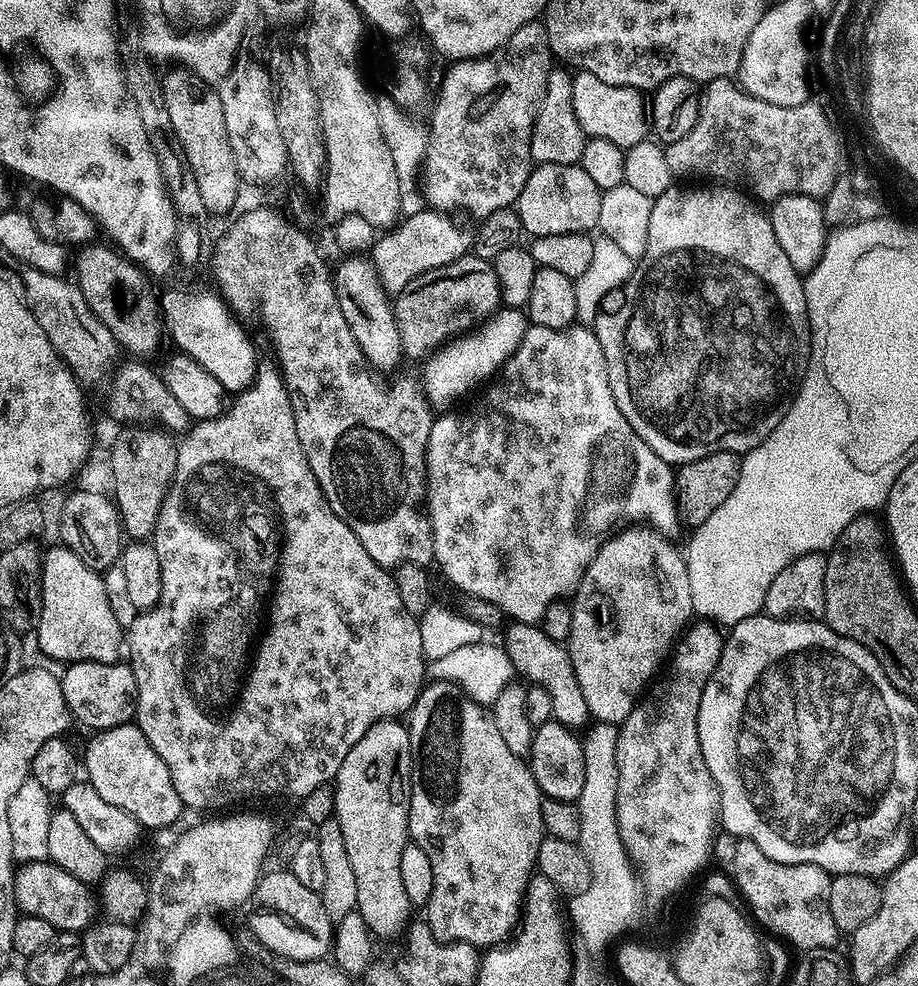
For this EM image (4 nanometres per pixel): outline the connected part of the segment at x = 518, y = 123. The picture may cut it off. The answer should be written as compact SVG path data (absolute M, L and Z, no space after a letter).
M533 22L514 30L496 51L473 60L455 61L451 67L444 76L440 97L435 97L431 107L432 133L426 136L422 191L433 209L466 208L483 218L494 210L512 208L522 194L522 186L526 186L526 178L532 173L531 132L547 96L547 78L554 69L554 57L543 23Z

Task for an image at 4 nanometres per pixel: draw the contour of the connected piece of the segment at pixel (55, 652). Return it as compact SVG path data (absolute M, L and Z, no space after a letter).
M57 546L42 556L40 569L40 623L34 629L34 637L40 648L52 660L75 662L117 663L122 656L122 627L114 618L104 589L104 578L94 571L78 554L69 548Z

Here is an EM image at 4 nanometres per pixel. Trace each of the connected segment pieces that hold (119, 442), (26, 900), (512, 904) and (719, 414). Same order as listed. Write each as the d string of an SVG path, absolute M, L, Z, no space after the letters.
M150 426L125 427L112 445L114 478L111 495L120 511L120 524L129 541L144 542L155 533L160 511L176 473L177 447L175 439Z
M51 862L25 863L16 873L16 907L25 916L46 918L57 933L80 934L92 927L97 919L98 904L92 901L87 883Z
M432 680L425 683L424 689L420 691L420 697L416 699L416 705L412 707L407 717L406 727L412 751L412 771L408 793L408 834L411 843L422 846L422 850L426 850L426 858L430 858L430 870L434 870L434 890L430 890L430 898L426 905L428 929L439 940L445 942L461 940L467 944L475 944L480 950L499 945L509 939L510 933L521 917L524 893L536 866L538 846L544 841L546 835L542 822L541 790L536 785L535 778L532 777L531 767L521 757L516 756L514 750L510 750L510 746L506 746L491 711L485 705L475 704L473 700L469 700L461 688L448 680Z
M673 186L653 199L646 250L633 267L632 277L608 295L607 300L602 301L594 325L602 354L606 358L610 390L618 410L622 410L626 422L634 426L642 442L646 442L646 446L650 446L658 458L673 466L688 464L691 460L706 458L715 452L743 454L762 443L770 430L774 430L774 426L778 426L778 422L782 422L790 410L804 375L808 372L808 356L812 353L812 332L808 329L804 281L801 273L790 266L790 258L786 258L782 246L778 246L771 219L765 213L763 216L743 191L731 186L704 187L708 188Z

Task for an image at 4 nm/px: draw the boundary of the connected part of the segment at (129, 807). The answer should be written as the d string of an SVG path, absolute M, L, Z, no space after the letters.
M133 722L105 728L97 731L93 736L96 737L89 742L84 756L82 752L82 768L83 771L84 768L88 771L87 783L92 784L96 793L102 798L106 798L106 802L110 802L110 806L118 806L123 812L134 817L141 829L170 827L179 818L180 812L182 813L182 805L178 798L178 790L174 790L174 782L170 778L170 770L166 766L166 762L162 762L162 758L158 758L158 750L154 750L154 746L150 746L146 734L142 734L140 727Z

